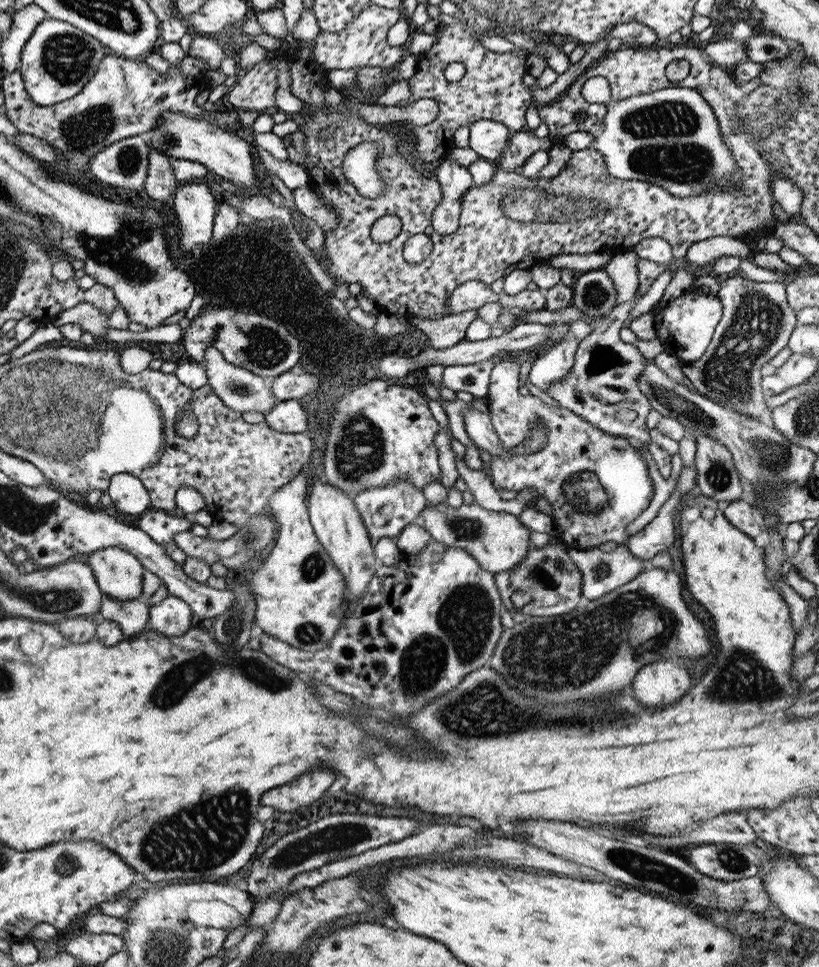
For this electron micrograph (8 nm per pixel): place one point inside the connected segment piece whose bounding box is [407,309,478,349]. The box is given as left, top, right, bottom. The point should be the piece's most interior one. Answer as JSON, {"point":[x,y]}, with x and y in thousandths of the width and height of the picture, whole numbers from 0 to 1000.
{"point":[541,343]}

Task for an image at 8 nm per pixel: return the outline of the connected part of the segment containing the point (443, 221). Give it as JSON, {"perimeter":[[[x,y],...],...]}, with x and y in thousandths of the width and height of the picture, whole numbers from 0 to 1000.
{"perimeter":[[[548,160],[534,170],[531,182],[540,199],[540,206],[525,221],[525,235],[537,243],[558,237],[564,201],[576,191],[576,184],[567,172],[553,168]]]}

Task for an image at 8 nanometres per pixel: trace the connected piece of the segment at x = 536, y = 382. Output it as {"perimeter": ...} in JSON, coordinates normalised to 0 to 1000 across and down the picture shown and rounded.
{"perimeter":[[[690,345],[685,356],[670,360],[670,364],[656,369],[645,385],[645,392],[651,399],[663,405],[673,396],[684,394],[700,378],[702,364],[694,364],[706,356],[697,345]]]}

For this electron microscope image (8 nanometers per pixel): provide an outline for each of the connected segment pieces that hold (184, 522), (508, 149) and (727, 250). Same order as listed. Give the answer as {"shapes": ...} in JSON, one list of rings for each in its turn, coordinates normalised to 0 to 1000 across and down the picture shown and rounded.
{"shapes":[[[[192,527],[181,528],[168,536],[170,545],[184,558],[192,563],[201,564],[210,560],[212,552],[216,550],[231,549],[231,535],[210,535],[204,529]]],[[[636,133],[620,143],[612,160],[602,169],[606,176],[626,177],[630,172],[636,172],[652,156],[670,154],[675,151],[670,142],[653,143],[650,134]]],[[[869,244],[841,253],[838,267],[857,276],[885,265],[912,266],[919,259],[905,248],[891,244]]]]}

